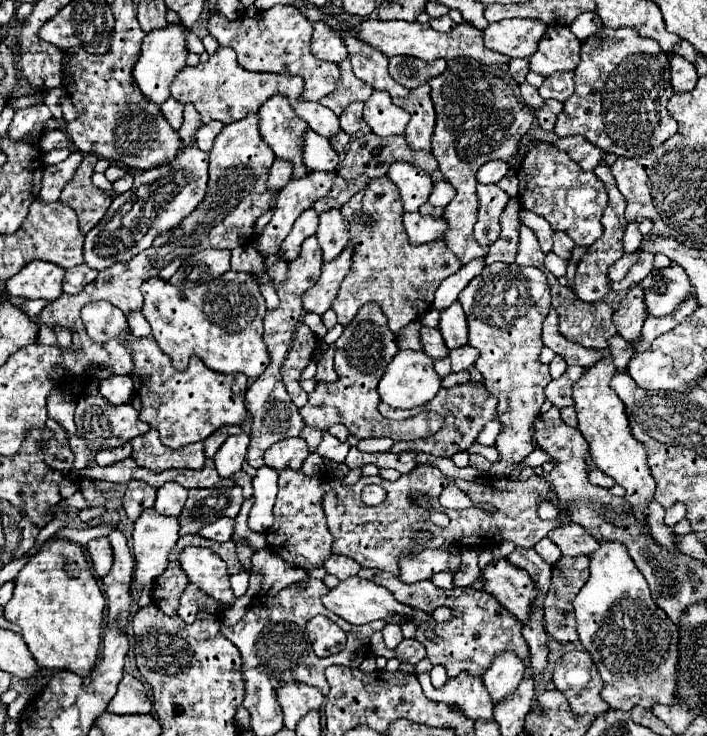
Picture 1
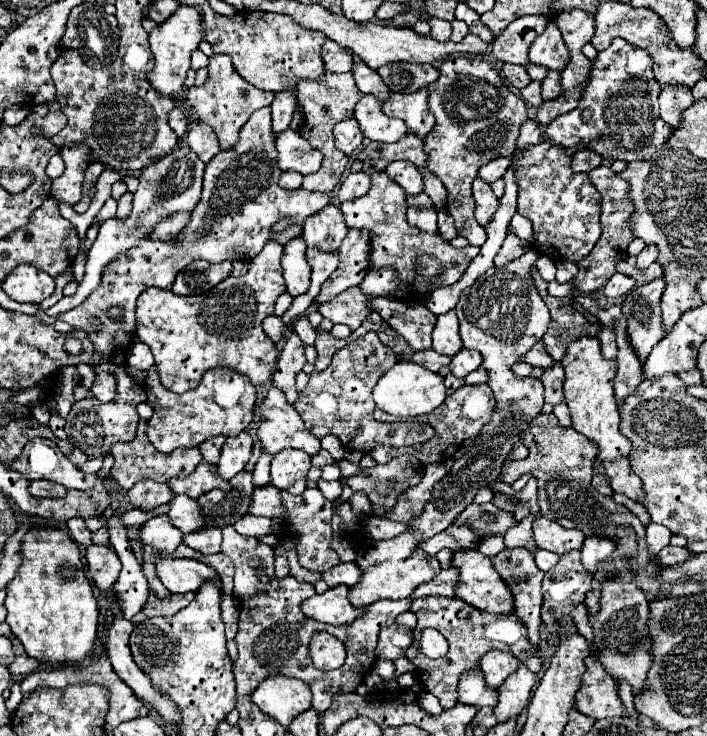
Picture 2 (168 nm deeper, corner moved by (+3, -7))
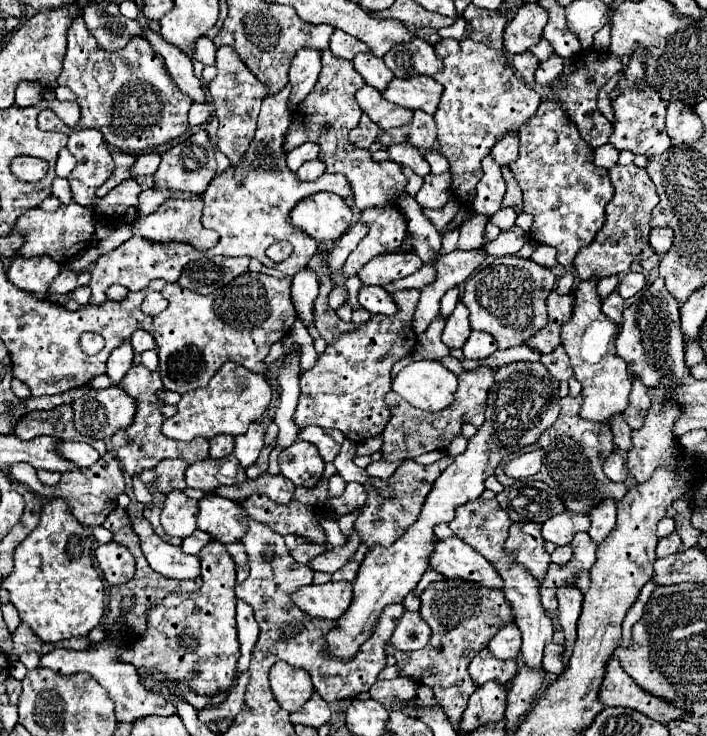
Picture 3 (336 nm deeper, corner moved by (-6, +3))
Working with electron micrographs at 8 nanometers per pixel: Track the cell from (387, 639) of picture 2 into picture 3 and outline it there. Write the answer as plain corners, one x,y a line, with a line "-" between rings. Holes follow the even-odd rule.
404,612
404,616
400,618
396,630
392,632
392,646
396,650
408,652
408,650
420,650
428,644
430,640
430,626
420,618
418,612

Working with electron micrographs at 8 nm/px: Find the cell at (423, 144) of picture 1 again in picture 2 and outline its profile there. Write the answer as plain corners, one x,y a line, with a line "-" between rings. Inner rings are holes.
427,88
417,90
415,94
391,94
389,100
383,102
383,112
401,118
411,132
425,138
433,128
433,114
427,106
427,98

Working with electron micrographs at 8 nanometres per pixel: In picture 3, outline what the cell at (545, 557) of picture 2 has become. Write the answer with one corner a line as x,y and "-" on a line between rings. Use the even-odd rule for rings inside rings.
558,546
552,552
552,562
556,564
566,564
572,558
572,546

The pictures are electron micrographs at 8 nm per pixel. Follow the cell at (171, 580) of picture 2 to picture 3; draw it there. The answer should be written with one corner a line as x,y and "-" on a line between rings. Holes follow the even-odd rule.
136,518
132,522
134,532
140,538
142,552
148,564
166,578
172,580
192,580
200,576
200,558
192,554
184,554
178,546
172,546
160,540
152,526
144,518

